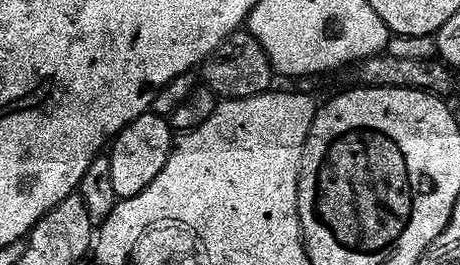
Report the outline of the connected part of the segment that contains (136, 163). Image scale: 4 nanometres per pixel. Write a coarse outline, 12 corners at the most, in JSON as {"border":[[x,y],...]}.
{"border":[[144,113],[111,142],[109,185],[126,201],[167,167],[175,130]]}

